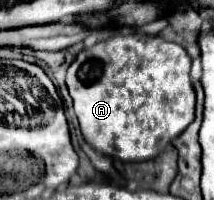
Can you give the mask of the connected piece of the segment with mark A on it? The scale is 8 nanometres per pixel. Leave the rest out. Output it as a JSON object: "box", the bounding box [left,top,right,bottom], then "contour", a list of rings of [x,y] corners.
{"box":[66,30,196,162],"contour":[[[138,30],[136,32],[118,32],[90,48],[84,48],[76,58],[74,62],[70,64],[68,68],[68,74],[66,74],[66,86],[68,86],[68,92],[74,100],[74,110],[76,110],[76,116],[78,116],[78,122],[80,122],[80,130],[84,134],[84,140],[94,146],[98,152],[110,156],[110,158],[118,158],[122,162],[144,162],[144,160],[152,160],[156,158],[178,134],[182,134],[182,130],[186,130],[186,126],[194,120],[194,104],[196,104],[196,94],[194,94],[194,88],[190,84],[190,56],[186,54],[186,50],[176,44],[176,42],[166,42],[164,38],[160,36],[144,36],[144,38],[138,38]]]}

